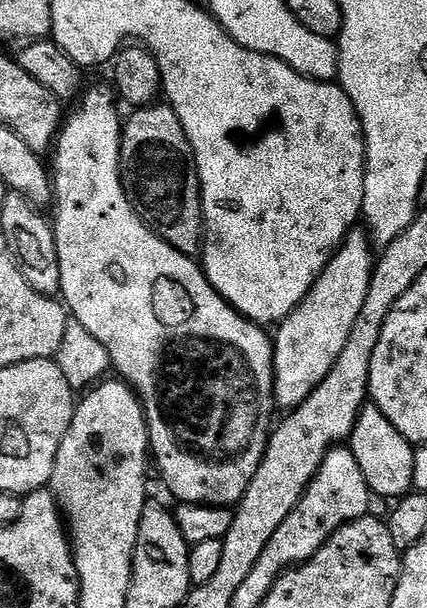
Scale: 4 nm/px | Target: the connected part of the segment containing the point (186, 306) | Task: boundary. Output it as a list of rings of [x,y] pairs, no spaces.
[[[93,85],[84,90],[83,96],[80,98],[81,106],[74,111],[73,114],[64,118],[63,124],[57,134],[56,142],[51,150],[51,158],[53,157],[53,165],[51,161],[51,180],[53,182],[53,200],[51,212],[53,222],[53,234],[55,235],[55,243],[59,251],[59,275],[61,276],[61,291],[60,296],[63,298],[64,304],[67,306],[68,312],[71,314],[72,320],[83,323],[83,327],[87,327],[87,331],[91,331],[91,335],[95,335],[103,347],[107,347],[109,352],[109,359],[114,370],[118,369],[120,378],[125,381],[127,385],[136,393],[137,397],[141,400],[141,406],[145,408],[145,422],[149,428],[149,447],[151,450],[152,460],[157,460],[157,469],[161,472],[161,477],[165,480],[165,485],[174,493],[178,498],[176,499],[181,503],[190,503],[192,505],[223,505],[226,507],[236,506],[241,497],[247,491],[247,487],[251,483],[251,479],[255,479],[255,471],[259,471],[259,463],[263,459],[265,449],[269,445],[269,435],[271,426],[274,424],[273,413],[275,414],[275,402],[273,400],[273,341],[271,340],[264,328],[258,325],[256,321],[250,321],[237,309],[232,309],[228,303],[215,291],[215,287],[211,287],[211,283],[205,278],[205,270],[201,268],[200,264],[190,254],[181,253],[174,247],[168,245],[165,240],[157,236],[150,226],[146,225],[144,217],[137,212],[133,207],[133,202],[129,200],[128,195],[125,194],[125,184],[121,182],[121,130],[123,128],[122,114],[117,114],[117,109],[113,106],[113,97],[115,101],[115,93],[112,88],[109,89],[105,85]]]

